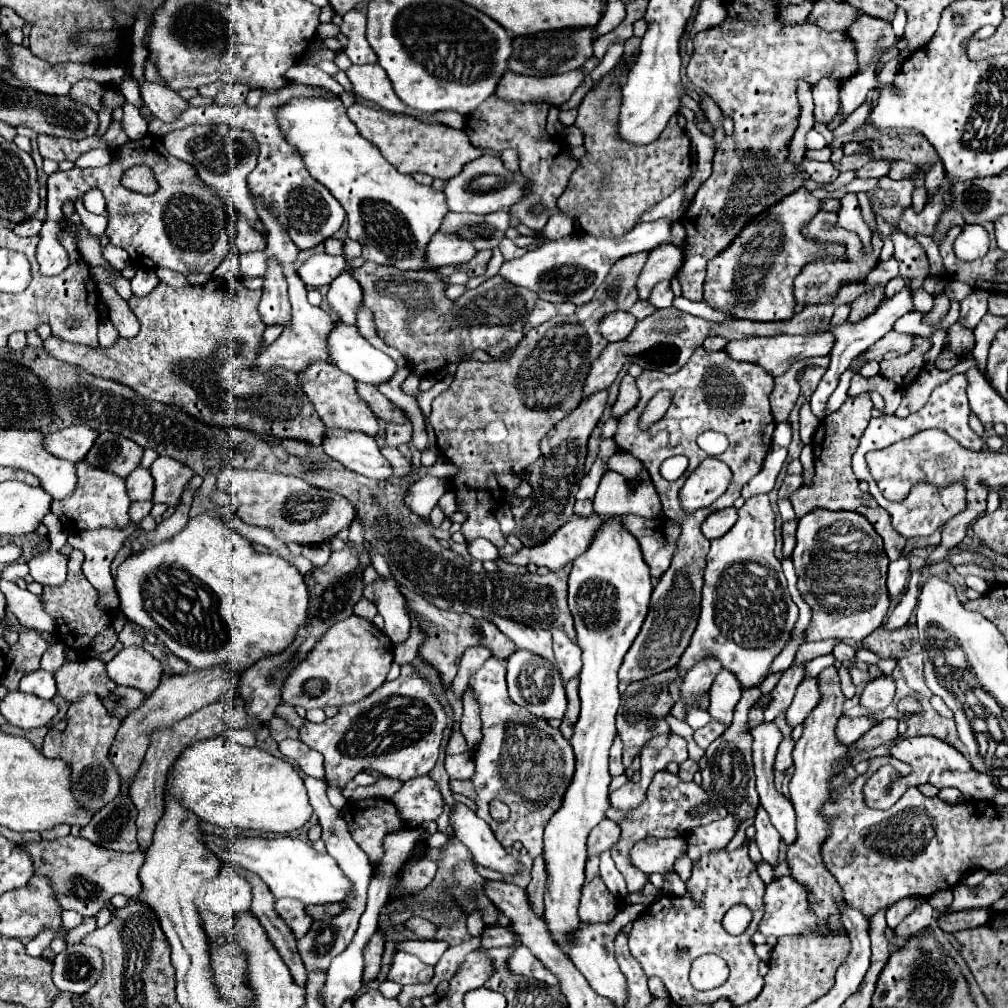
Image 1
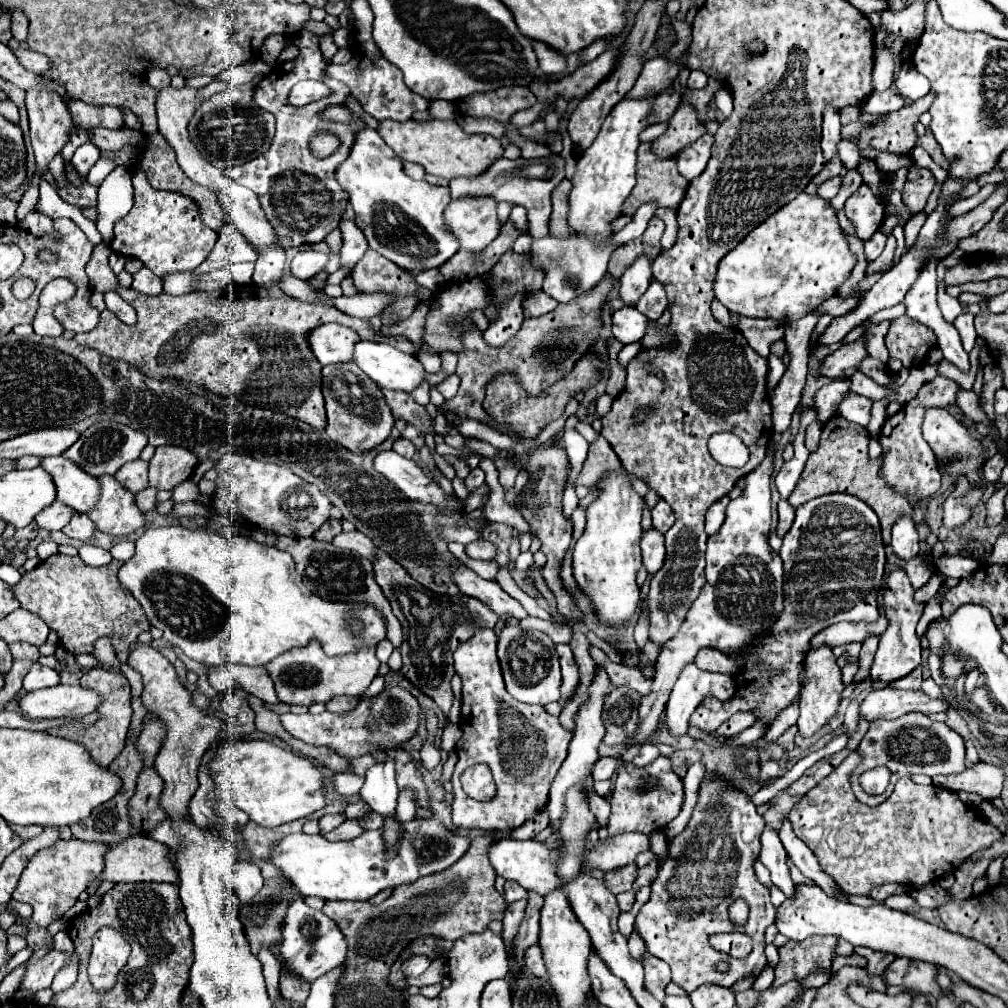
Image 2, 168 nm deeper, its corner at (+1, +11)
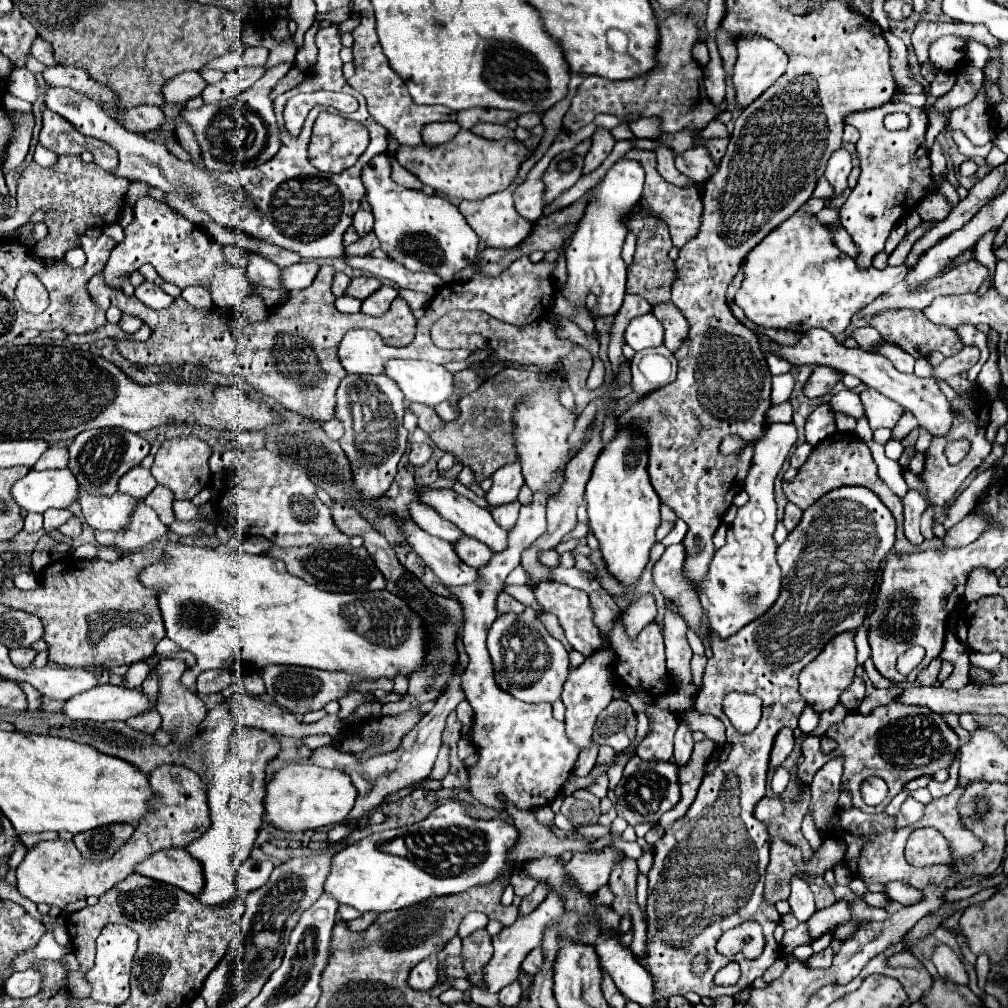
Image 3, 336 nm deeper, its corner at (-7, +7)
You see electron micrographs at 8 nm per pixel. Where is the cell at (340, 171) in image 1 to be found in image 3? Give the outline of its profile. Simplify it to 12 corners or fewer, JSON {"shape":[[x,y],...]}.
{"shape":[[391,156],[361,172],[379,248],[443,282],[477,236],[443,196],[391,180]]}

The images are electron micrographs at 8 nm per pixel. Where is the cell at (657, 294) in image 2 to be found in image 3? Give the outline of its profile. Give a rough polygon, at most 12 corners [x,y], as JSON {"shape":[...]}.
{"shape":[[671,302],[651,312],[665,328],[663,344],[671,352],[687,336],[687,320]]}

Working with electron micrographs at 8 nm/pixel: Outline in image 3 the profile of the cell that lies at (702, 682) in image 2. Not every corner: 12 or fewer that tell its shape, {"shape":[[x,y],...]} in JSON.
{"shape":[[685,722],[675,732],[677,766],[687,764],[693,752],[693,732]]}

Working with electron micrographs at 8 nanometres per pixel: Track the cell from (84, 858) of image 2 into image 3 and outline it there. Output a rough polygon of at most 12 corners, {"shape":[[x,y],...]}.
{"shape":[[161,764],[133,836],[103,862],[39,842],[17,890],[57,906],[103,896],[161,848],[211,824],[201,776]]}

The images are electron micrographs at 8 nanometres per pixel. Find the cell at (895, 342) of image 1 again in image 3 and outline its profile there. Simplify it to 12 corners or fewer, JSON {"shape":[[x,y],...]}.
{"shape":[[815,366],[805,396],[819,398],[841,382],[843,372]]}

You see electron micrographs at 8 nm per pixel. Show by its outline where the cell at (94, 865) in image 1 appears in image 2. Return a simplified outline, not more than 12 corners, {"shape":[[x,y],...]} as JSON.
{"shape":[[133,836],[111,846],[103,880],[171,882],[179,872],[165,844]]}

